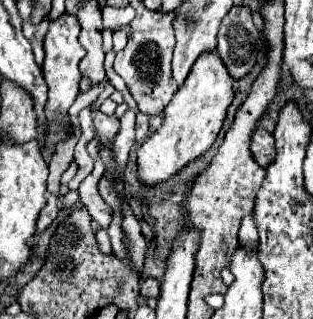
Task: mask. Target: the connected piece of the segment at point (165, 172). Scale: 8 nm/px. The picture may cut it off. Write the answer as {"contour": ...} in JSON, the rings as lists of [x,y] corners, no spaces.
{"contour":[[[204,52],[190,76],[178,88],[170,104],[164,108],[164,122],[162,126],[144,140],[138,148],[138,182],[146,188],[158,186],[170,180],[176,172],[180,172],[190,160],[206,154],[206,150],[214,144],[222,122],[226,118],[226,110],[234,98],[232,90],[234,80],[230,78],[226,66],[222,64],[218,52]]]}

